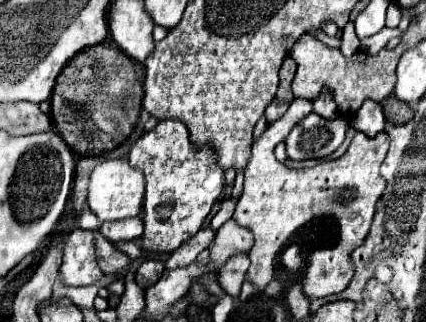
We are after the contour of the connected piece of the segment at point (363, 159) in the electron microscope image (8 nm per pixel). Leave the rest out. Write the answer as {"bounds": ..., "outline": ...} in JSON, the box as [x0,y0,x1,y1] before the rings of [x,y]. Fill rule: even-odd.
{"bounds":[233,99,391,299],"outline":[[[295,99],[287,113],[269,125],[259,141],[253,143],[251,161],[245,169],[245,189],[237,201],[233,219],[253,235],[253,247],[249,251],[251,267],[247,271],[247,279],[253,285],[265,289],[273,279],[279,253],[289,243],[297,243],[305,247],[305,259],[313,259],[317,255],[317,281],[311,281],[311,287],[305,287],[305,295],[319,299],[341,293],[353,277],[349,255],[367,237],[373,223],[375,205],[387,187],[379,167],[385,161],[391,141],[385,131],[377,133],[375,137],[367,137],[365,133],[357,131],[349,149],[339,159],[321,161],[315,167],[291,169],[275,159],[273,149],[309,111],[309,101]]]}

